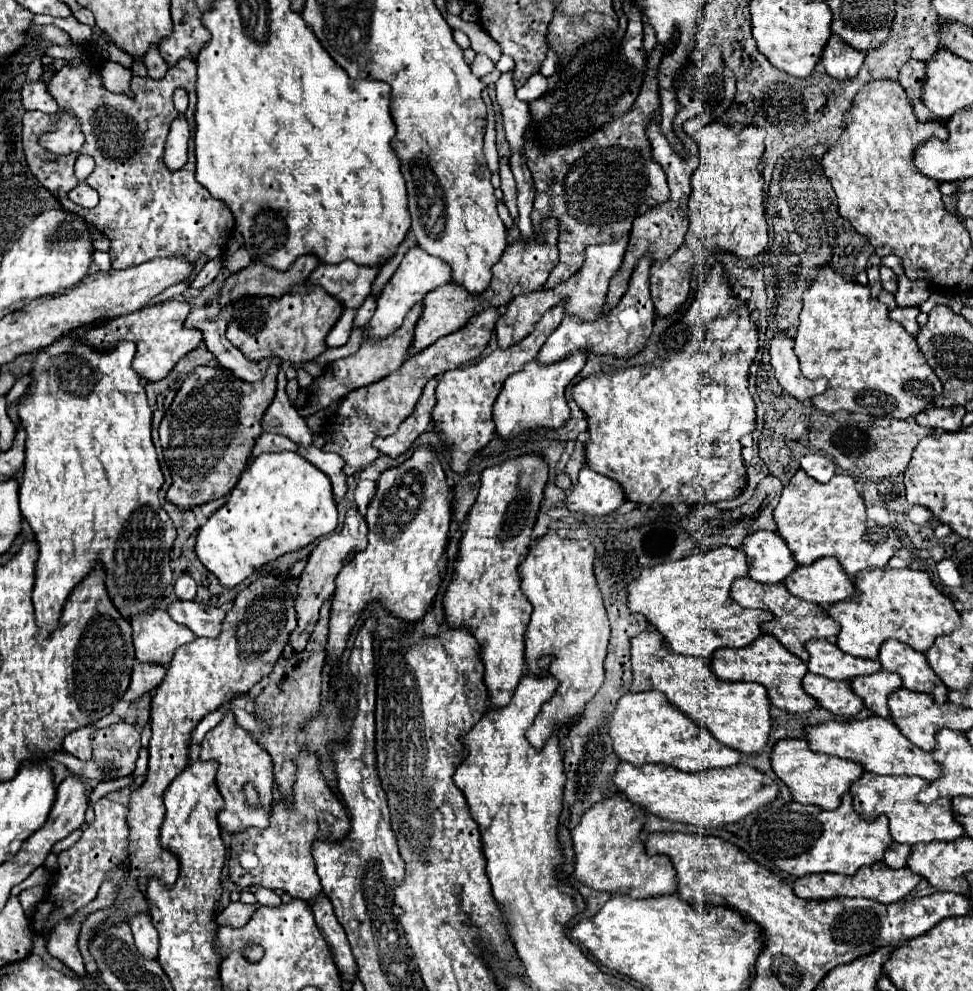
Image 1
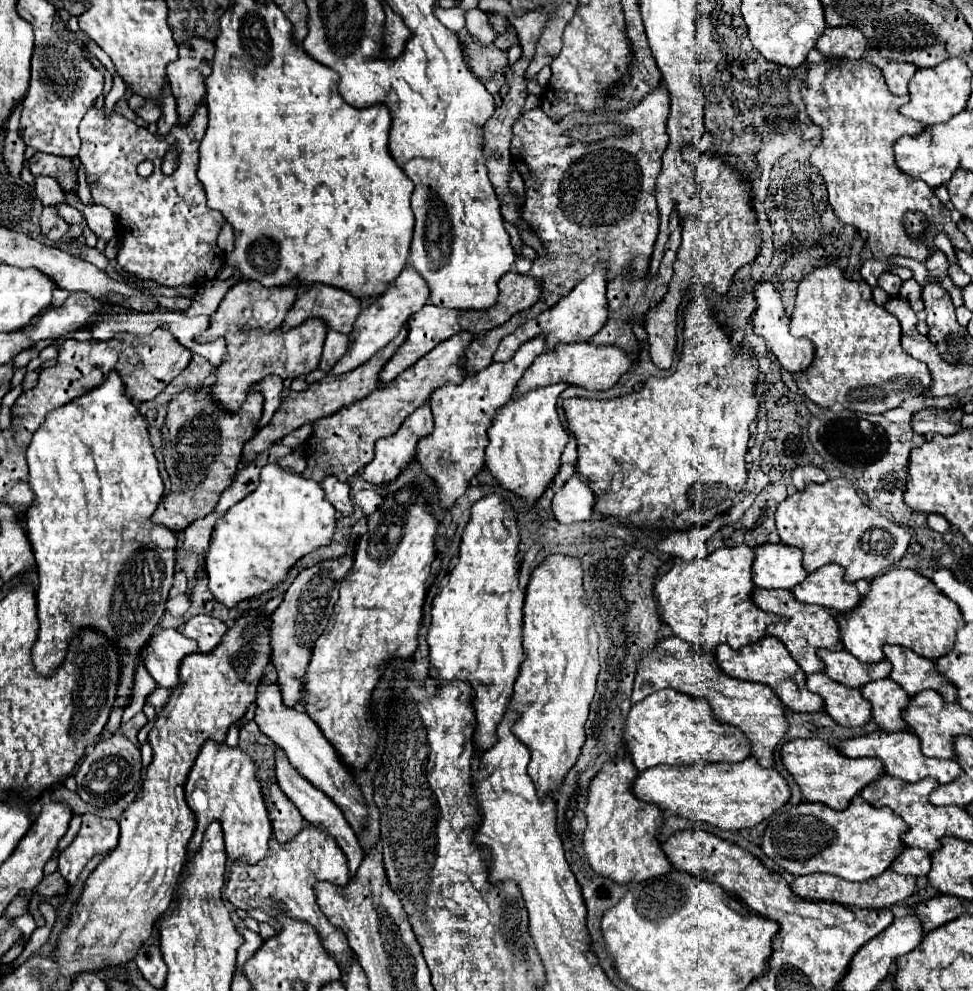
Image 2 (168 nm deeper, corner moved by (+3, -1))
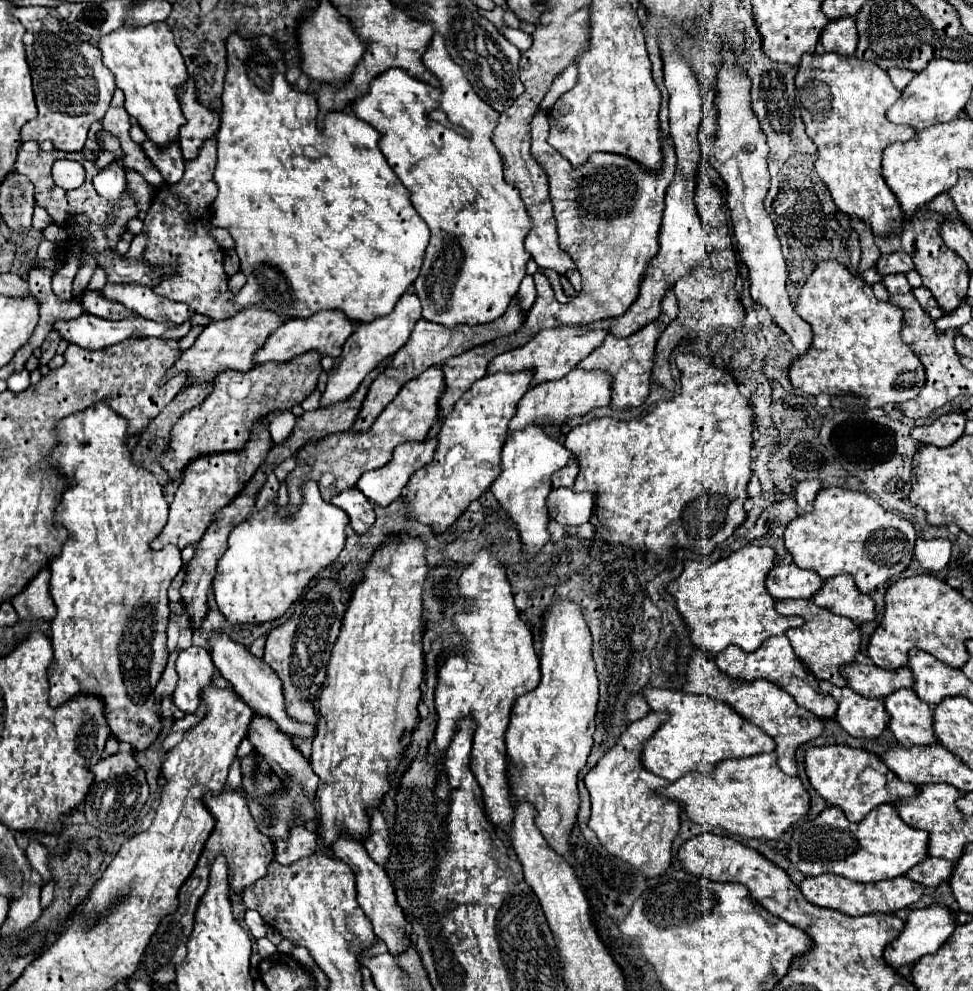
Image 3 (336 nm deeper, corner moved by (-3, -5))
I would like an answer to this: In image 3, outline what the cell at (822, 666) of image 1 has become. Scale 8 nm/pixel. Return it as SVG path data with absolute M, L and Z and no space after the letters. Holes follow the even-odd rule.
M845 663L841 667L843 677L847 679L847 685L869 699L881 699L901 687L911 687L911 671L909 667L899 667L893 671L885 671L881 667L869 665L869 663Z

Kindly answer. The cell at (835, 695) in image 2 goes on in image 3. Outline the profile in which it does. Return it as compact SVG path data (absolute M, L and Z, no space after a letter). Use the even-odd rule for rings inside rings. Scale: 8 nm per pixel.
M821 681L819 689L839 703L835 719L849 735L879 737L887 727L889 715L885 715L881 699L865 699L849 687L835 687L829 681Z

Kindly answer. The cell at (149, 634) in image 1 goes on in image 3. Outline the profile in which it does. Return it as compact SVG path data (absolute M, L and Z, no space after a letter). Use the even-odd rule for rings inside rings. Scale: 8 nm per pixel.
M191 645L189 649L179 651L175 671L179 673L179 681L171 699L181 711L195 713L199 707L201 687L205 687L205 683L209 683L213 677L213 661L203 647Z

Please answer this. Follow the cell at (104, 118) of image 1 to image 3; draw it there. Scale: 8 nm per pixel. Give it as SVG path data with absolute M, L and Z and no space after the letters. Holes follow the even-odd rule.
M209 137L203 147L199 147L199 153L195 159L187 159L185 161L185 173L183 173L183 179L175 185L161 185L159 187L159 193L161 195L155 195L145 219L143 219L143 233L147 235L147 247L145 247L145 253L143 253L143 259L151 265L151 267L159 267L159 269L165 269L165 267L171 267L173 273L171 275L165 275L161 277L161 283L153 287L153 291L161 297L167 297L167 299L173 299L173 301L179 301L179 303L187 303L189 307L193 307L193 311L197 313L203 313L211 319L227 319L229 315L235 315L239 309L233 307L229 303L229 299L233 299L233 293L227 289L227 273L223 269L223 249L219 247L217 239L211 235L213 231L213 225L211 225L211 203L215 201L217 197L217 185L213 183L213 167L215 167L215 161L217 161L217 149L215 149L215 137Z

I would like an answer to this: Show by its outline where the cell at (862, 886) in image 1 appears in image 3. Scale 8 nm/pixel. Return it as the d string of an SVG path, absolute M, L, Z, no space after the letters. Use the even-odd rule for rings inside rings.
M823 873L823 875L817 875L817 877L805 877L803 883L799 885L799 889L809 903L819 905L819 907L829 907L829 909L841 911L845 915L895 913L897 909L903 909L911 903L917 903L919 897L923 895L923 885L907 879L905 875L895 877L895 879L887 879L887 881L877 881L877 883L863 885L863 883L857 883L857 881L851 881L843 875Z

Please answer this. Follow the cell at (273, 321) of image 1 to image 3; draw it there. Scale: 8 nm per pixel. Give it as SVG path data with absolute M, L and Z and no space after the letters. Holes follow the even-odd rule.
M307 351L283 363L271 361L255 365L247 373L235 369L219 373L211 395L203 403L187 411L175 423L173 435L169 439L169 451L165 457L161 457L163 469L167 469L169 475L175 481L179 481L181 471L185 469L185 463L189 463L189 459L213 451L229 451L229 449L237 451L237 447L243 447L245 439L249 439L249 431L255 419L265 417L269 411L283 411L301 403L307 395L315 391L321 371L323 371L321 353Z

